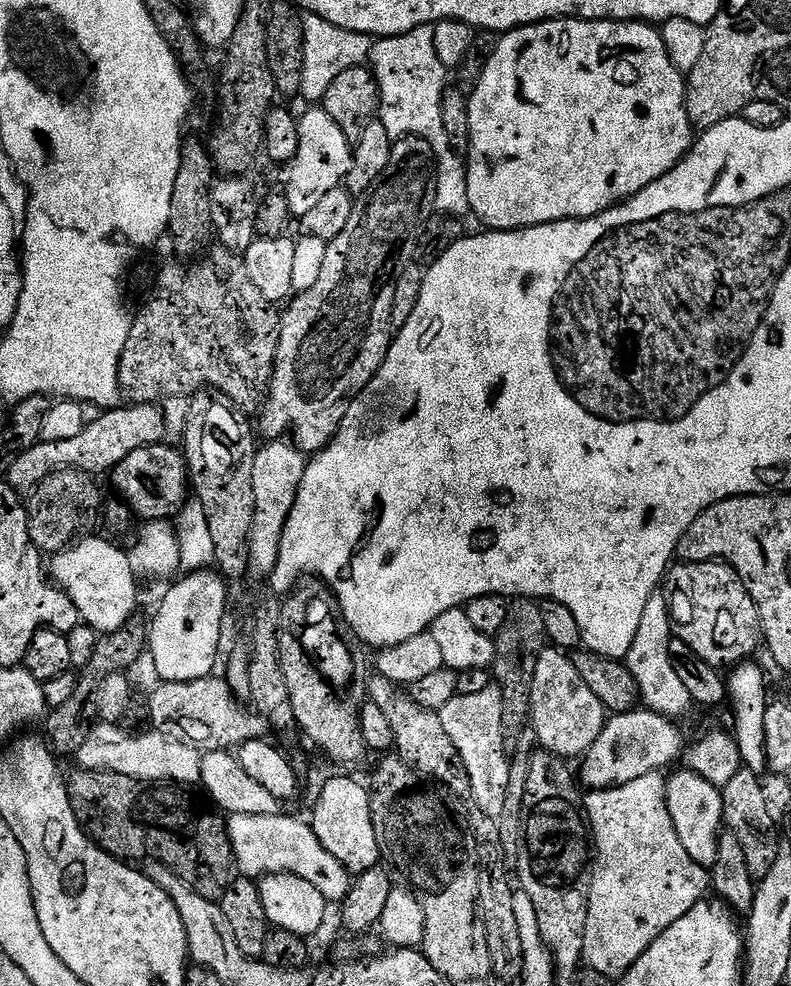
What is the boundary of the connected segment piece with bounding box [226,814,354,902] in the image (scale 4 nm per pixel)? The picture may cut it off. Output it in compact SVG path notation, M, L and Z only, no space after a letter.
M238 814L228 816L228 837L232 843L234 864L243 875L253 878L272 876L275 872L290 872L310 882L324 895L329 902L342 902L348 897L353 886L353 873L346 865L338 862L330 850L318 842L311 823L307 819L299 820L296 816L255 816Z

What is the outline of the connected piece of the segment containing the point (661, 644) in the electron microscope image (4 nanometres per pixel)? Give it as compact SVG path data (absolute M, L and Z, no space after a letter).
M658 590L650 602L646 602L646 610L642 610L642 622L638 626L638 634L634 634L634 643L630 646L626 663L630 674L634 674L634 682L638 682L643 707L669 718L681 718L688 711L693 711L694 705L690 690L686 690L682 678L678 678L678 670L674 670L674 662L670 662L670 642L673 638L668 603L663 591Z

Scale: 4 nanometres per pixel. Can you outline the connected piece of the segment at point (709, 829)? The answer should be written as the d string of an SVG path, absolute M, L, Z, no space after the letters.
M681 770L666 780L666 806L678 834L678 842L694 862L711 866L718 858L718 846L724 822L724 794L717 785L706 782L698 774Z

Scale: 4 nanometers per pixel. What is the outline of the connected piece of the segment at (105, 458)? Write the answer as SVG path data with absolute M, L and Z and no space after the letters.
M133 404L128 408L117 406L101 411L97 420L89 419L85 423L82 434L63 442L46 442L40 440L32 449L16 456L16 461L8 468L7 483L15 492L30 494L50 474L60 472L64 468L77 468L80 472L97 474L111 473L113 468L126 458L126 454L134 454L134 450L142 450L146 446L154 446L165 439L164 409L156 404Z

